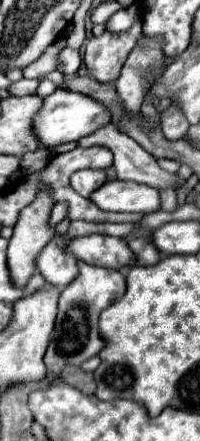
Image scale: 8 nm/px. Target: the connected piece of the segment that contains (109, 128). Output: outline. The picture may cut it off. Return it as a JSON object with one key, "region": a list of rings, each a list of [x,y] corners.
{"region":[[[112,123],[104,125],[102,129],[94,131],[88,137],[82,137],[78,145],[80,147],[94,147],[94,145],[108,147],[114,153],[116,177],[122,181],[134,181],[134,183],[156,187],[156,189],[164,189],[164,187],[178,189],[180,185],[176,173],[172,175],[172,173],[162,171],[150,153],[146,153],[126,133],[114,129]]]}

